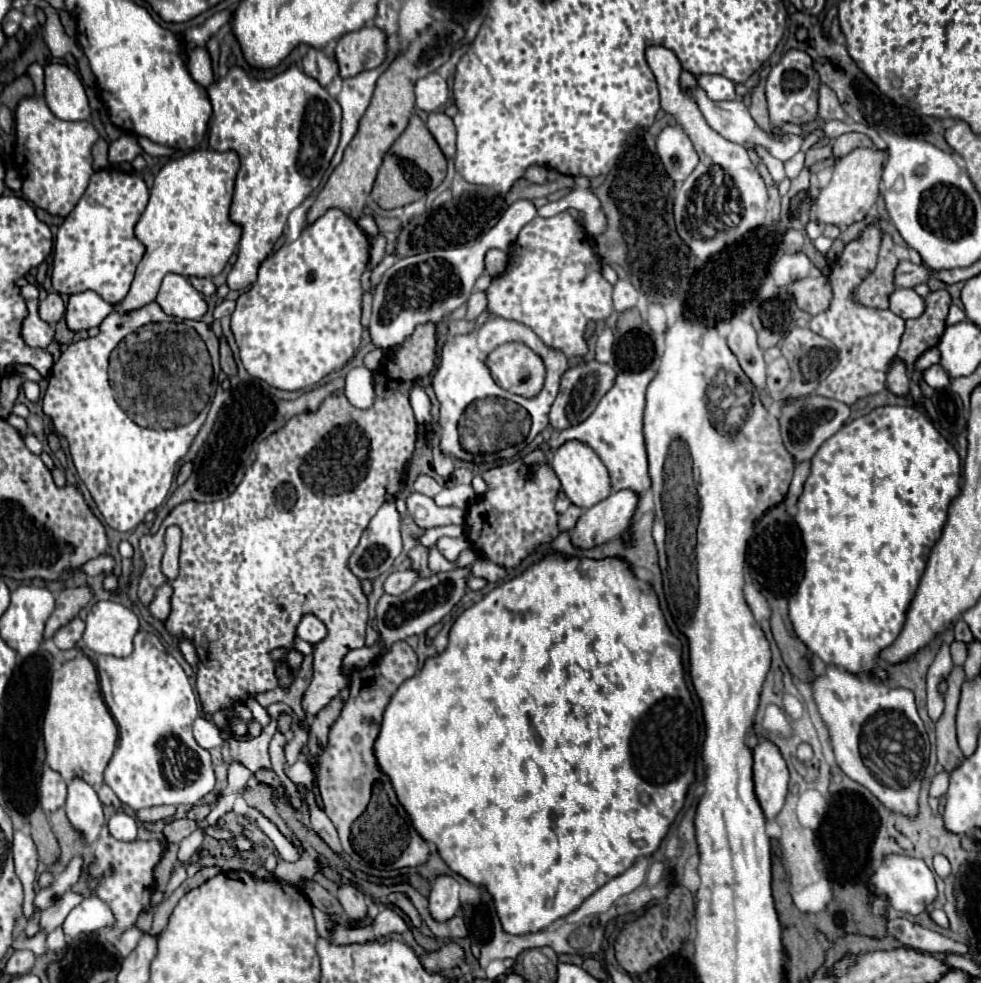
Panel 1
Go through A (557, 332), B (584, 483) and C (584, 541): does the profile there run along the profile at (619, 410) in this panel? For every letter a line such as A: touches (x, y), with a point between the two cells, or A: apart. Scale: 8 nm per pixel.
A: apart
B: touches (595, 453)
C: touches (629, 489)

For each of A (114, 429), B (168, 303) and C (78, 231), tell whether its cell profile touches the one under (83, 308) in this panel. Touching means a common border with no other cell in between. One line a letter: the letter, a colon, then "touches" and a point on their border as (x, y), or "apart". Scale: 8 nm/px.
A: touches (105, 317)
B: apart
C: touches (95, 293)

